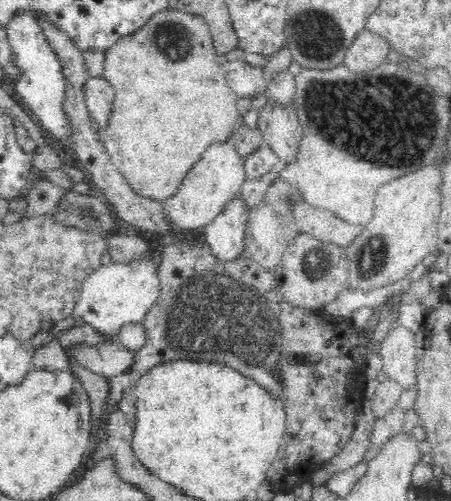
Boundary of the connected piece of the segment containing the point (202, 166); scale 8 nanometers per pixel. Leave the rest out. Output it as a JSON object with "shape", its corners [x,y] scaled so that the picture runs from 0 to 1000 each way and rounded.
{"shape":[[[508,281],[468,285],[450,305],[446,321],[428,327],[397,381],[364,405],[373,437],[386,443],[397,461],[459,449],[508,397],[532,385],[534,369],[548,355],[541,321],[543,313],[530,307],[517,285]]]}

